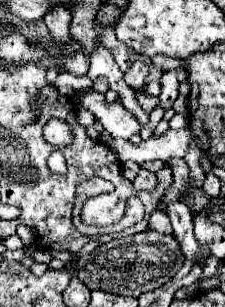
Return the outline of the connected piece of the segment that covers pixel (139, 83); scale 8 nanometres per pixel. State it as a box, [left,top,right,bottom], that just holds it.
[123,61,149,89]

